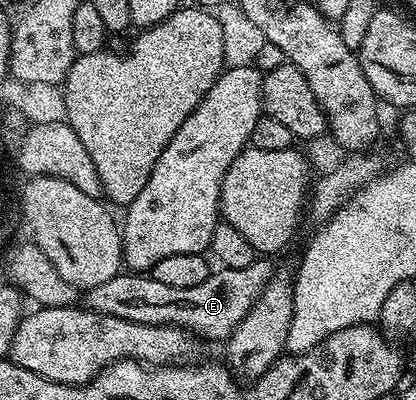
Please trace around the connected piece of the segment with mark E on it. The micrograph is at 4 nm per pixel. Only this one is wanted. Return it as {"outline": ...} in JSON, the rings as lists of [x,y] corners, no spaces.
{"outline":[[[256,259],[244,269],[216,268],[197,287],[168,287],[166,283],[157,283],[150,275],[139,271],[120,271],[106,283],[97,283],[97,287],[86,290],[86,308],[101,315],[113,315],[117,319],[129,319],[129,323],[146,325],[176,325],[185,329],[196,338],[208,337],[211,341],[222,342],[249,315],[253,303],[265,291],[273,268],[267,259]]]}

